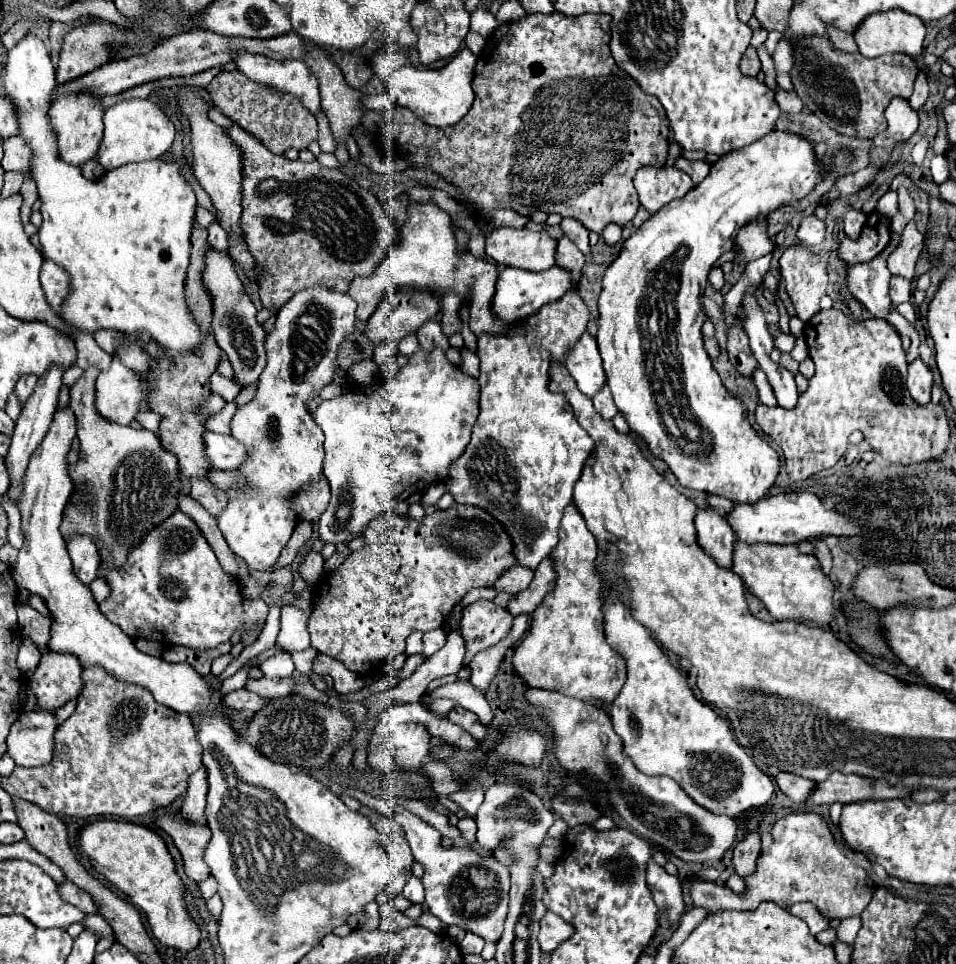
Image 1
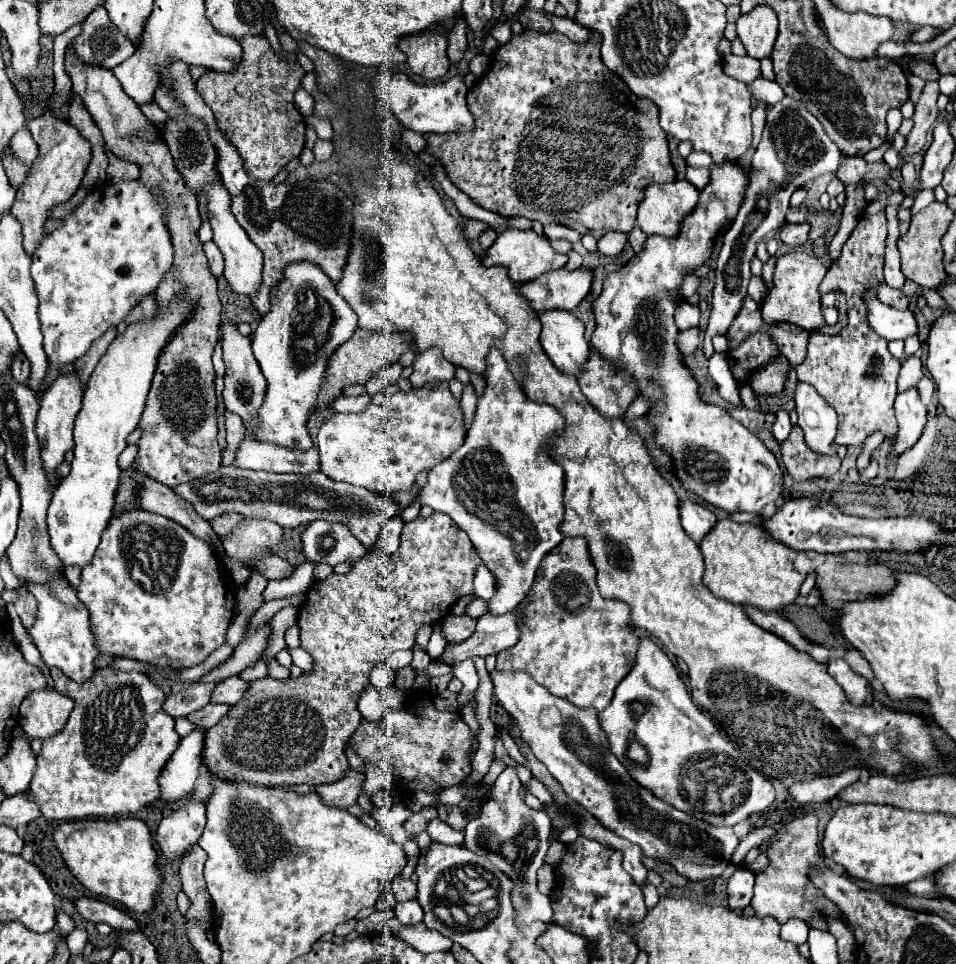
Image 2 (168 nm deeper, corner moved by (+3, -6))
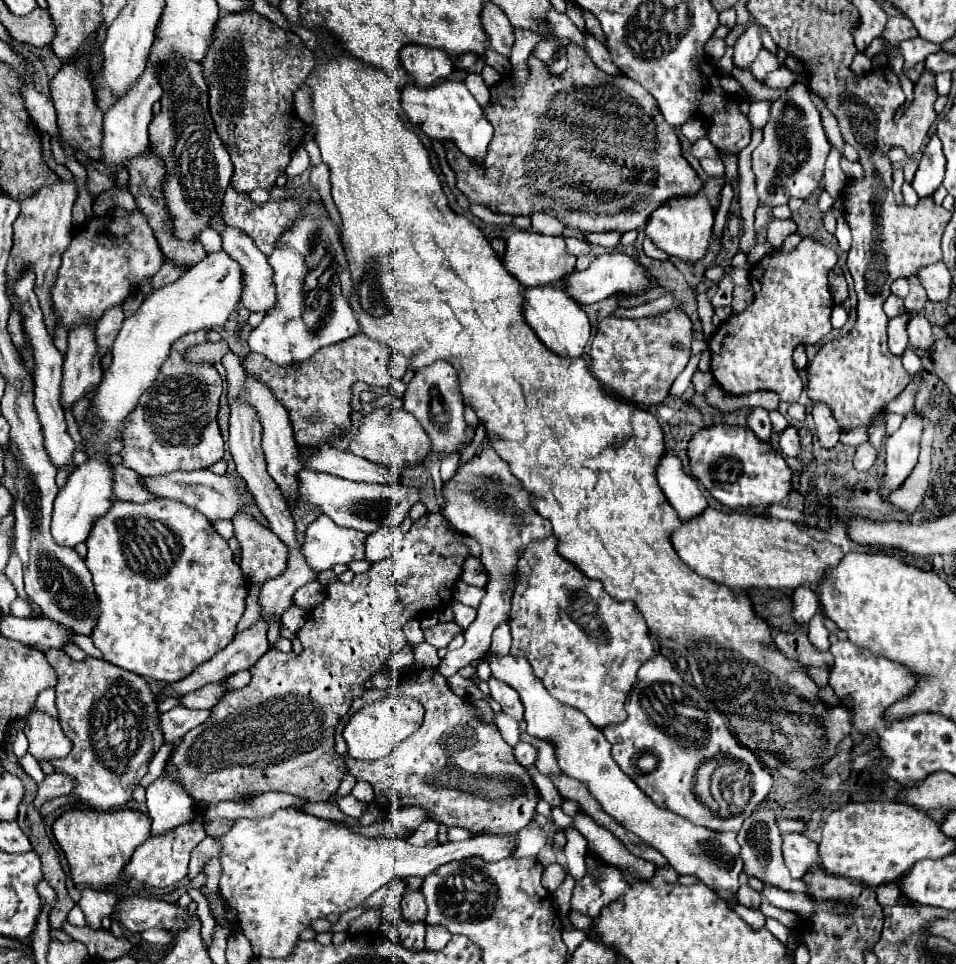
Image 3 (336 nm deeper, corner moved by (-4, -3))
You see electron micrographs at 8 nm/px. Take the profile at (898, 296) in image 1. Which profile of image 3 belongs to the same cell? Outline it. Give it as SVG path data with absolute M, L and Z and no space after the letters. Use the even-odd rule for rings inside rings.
M889 295L887 301L885 301L885 305L883 305L883 309L885 309L887 317L895 317L895 315L899 315L899 313L905 311L905 305L903 305L903 299L899 299L895 295Z

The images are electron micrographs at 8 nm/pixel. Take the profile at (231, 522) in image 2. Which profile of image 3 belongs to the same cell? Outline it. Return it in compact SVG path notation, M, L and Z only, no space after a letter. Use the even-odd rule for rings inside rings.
M239 513L233 517L235 537L241 545L241 571L249 583L265 583L267 579L279 577L285 571L289 549L279 537L259 525L251 515Z

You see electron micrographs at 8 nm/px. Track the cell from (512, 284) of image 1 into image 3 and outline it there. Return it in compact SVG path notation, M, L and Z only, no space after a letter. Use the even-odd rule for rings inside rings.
M599 255L585 271L573 271L565 277L565 291L581 305L603 301L611 295L643 295L649 291L647 269L629 255Z

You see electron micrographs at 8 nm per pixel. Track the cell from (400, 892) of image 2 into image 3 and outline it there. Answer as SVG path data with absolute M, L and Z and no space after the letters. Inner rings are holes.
M407 891L401 903L401 919L403 921L425 921L425 913L427 913L427 905L425 905L423 893Z

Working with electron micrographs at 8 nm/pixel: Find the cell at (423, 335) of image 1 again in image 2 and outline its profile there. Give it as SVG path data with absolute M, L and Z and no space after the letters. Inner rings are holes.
M428 348L426 352L418 352L412 368L414 368L414 372L410 376L410 382L414 388L420 388L424 384L436 386L438 382L448 382L456 370L442 356L442 352L438 352L438 348Z

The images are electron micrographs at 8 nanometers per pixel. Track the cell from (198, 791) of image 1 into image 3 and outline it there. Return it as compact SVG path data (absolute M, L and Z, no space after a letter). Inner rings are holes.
M185 823L175 827L173 831L161 837L149 837L143 845L139 845L123 869L125 881L137 881L143 885L151 885L157 889L167 889L177 885L187 875L187 863L191 849L205 837L205 829L199 823Z

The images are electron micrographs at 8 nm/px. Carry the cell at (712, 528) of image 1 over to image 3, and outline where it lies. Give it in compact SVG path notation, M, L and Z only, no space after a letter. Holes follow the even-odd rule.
M667 449L657 465L657 483L683 521L697 517L707 507L705 495L699 491L695 479L683 471L681 459L673 449Z

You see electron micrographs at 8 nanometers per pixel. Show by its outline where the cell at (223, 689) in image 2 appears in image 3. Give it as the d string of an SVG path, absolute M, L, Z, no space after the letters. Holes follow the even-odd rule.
M213 683L213 685L205 685L193 693L187 693L179 699L181 707L187 709L211 709L213 705L217 705L217 701L227 693L223 683Z

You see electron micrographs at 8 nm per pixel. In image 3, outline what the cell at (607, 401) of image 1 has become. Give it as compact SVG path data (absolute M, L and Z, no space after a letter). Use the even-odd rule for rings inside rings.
M671 309L663 315L643 319L617 319L605 317L599 321L593 345L591 345L591 373L597 381L613 389L617 395L639 405L657 405L669 395L669 387L675 377L685 369L691 357L691 321L681 309Z

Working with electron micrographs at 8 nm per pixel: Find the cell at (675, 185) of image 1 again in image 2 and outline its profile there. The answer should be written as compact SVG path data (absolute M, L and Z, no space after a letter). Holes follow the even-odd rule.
M688 180L670 184L648 184L638 202L638 226L644 234L676 236L680 220L692 212L698 190Z

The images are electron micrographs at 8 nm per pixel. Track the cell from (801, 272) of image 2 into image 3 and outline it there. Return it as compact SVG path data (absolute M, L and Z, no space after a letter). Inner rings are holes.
M805 237L793 251L769 251L759 263L749 271L749 283L753 287L753 303L727 317L709 339L711 351L711 373L715 381L723 387L723 391L739 395L751 391L775 391L781 401L797 401L803 383L793 365L793 349L797 345L815 345L819 343L833 327L831 327L831 307L833 299L827 289L827 275L835 267L837 255L833 249L817 243L811 237Z

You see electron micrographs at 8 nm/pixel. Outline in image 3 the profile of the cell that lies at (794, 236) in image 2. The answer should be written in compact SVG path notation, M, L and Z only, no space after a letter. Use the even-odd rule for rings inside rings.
M773 219L767 227L767 241L773 245L773 249L779 249L785 241L787 235L795 233L797 231L797 225L791 221L791 219Z

